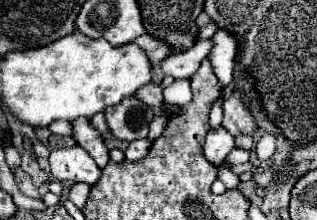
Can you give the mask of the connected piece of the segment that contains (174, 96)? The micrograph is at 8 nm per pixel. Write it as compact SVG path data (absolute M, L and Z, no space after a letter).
M174 80L168 88L164 88L164 104L184 106L190 100L192 100L192 92L188 80Z

